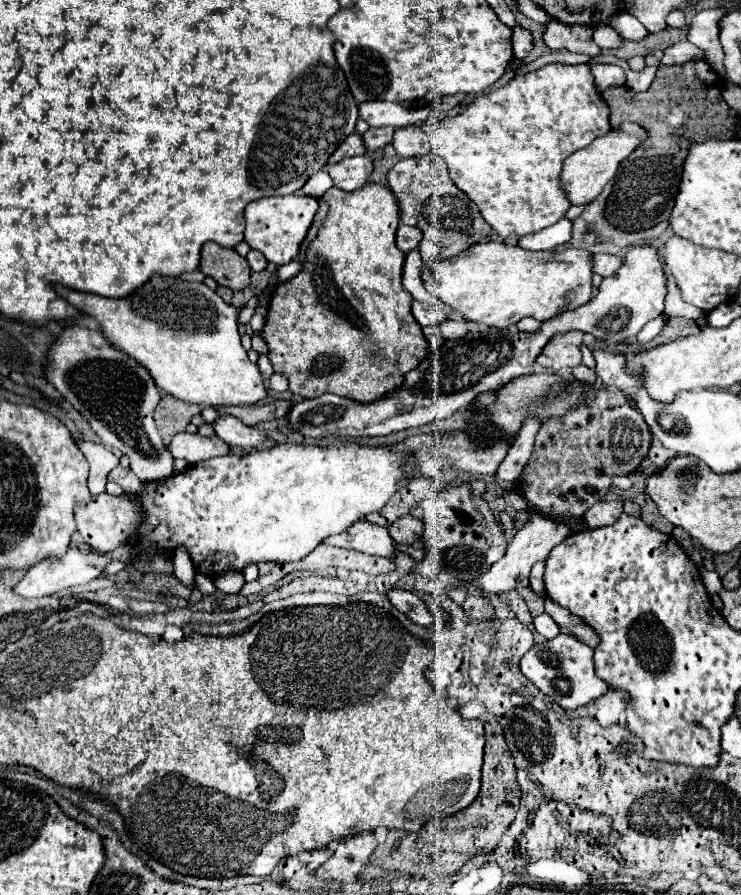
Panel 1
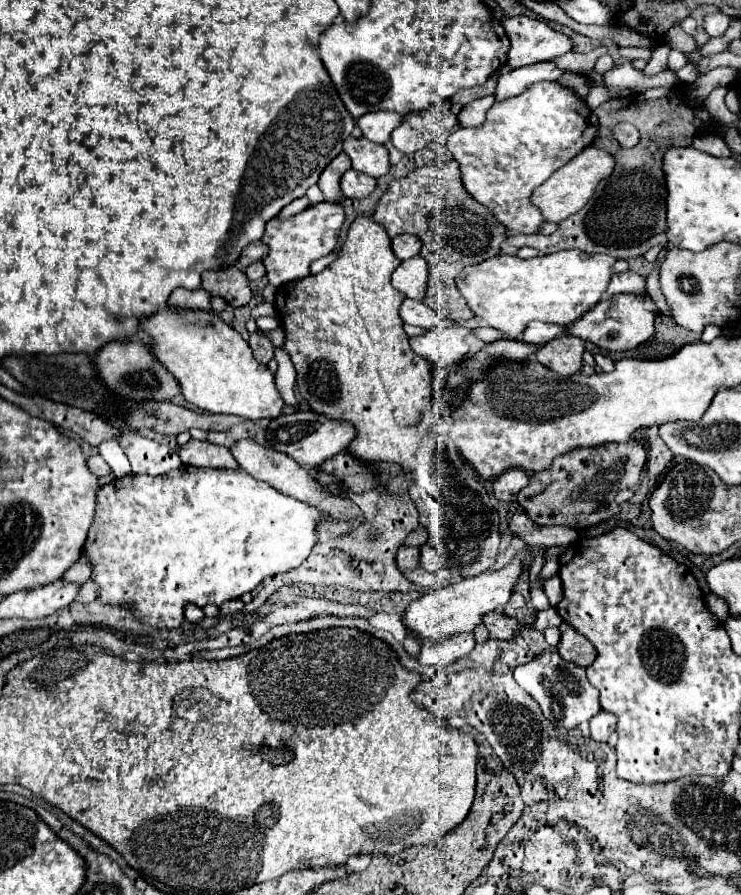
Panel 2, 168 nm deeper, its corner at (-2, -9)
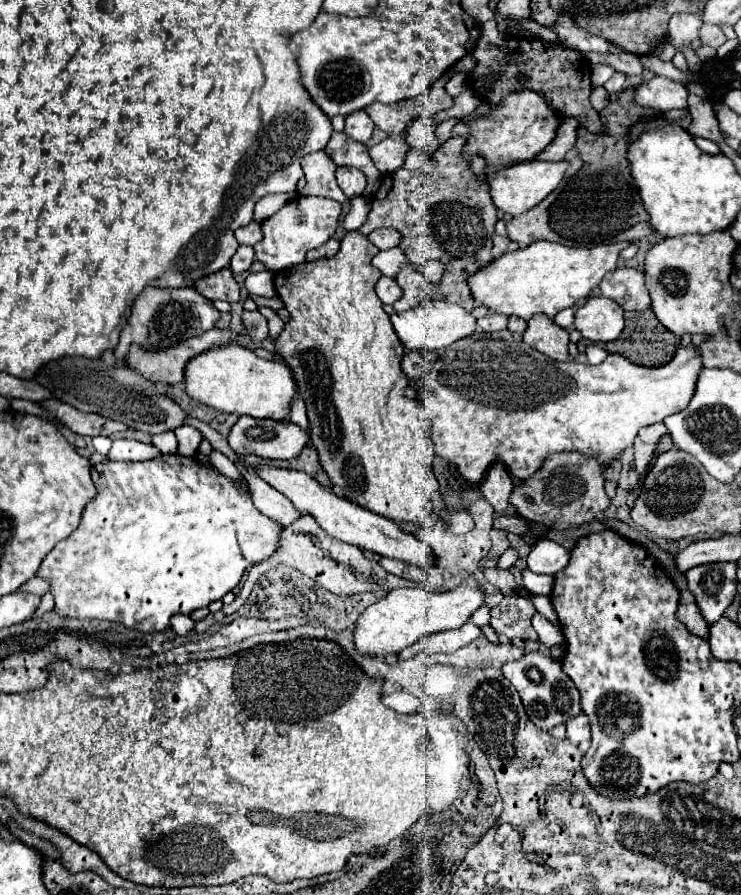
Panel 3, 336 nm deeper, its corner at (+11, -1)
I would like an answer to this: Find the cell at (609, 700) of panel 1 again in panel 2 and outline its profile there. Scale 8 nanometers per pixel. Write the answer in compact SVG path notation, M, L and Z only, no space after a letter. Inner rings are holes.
M605 711L595 715L589 723L591 723L591 737L593 741L599 743L607 743L617 729L617 719L613 717L613 713L605 713Z

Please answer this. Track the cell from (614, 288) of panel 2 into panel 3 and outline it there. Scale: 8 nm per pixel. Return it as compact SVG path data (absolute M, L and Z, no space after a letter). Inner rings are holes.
M616 267L616 271L608 273L600 291L604 297L616 301L624 311L644 311L650 309L650 295L644 285L644 273L632 267Z

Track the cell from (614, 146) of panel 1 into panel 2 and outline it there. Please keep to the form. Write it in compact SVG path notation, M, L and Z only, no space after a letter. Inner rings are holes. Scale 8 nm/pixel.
M587 147L577 157L573 157L573 161L569 161L567 165L557 169L541 187L537 187L531 195L531 201L541 209L543 217L547 221L559 223L585 207L585 203L593 197L601 179L605 179L605 177L609 177L609 173L613 173L613 165L615 165L615 157L611 153L597 149L597 147Z

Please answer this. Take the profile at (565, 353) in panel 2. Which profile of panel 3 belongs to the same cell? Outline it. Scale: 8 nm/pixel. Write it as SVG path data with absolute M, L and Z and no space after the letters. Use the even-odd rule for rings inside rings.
M538 313L528 321L528 329L524 331L524 341L556 361L568 359L568 343L570 343L568 331L558 327L552 319L544 317L542 313Z

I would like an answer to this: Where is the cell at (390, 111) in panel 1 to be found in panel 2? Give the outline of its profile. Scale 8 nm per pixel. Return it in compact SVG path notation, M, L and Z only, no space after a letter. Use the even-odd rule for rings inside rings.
M373 111L357 119L357 125L363 131L363 137L367 137L373 143L387 143L393 129L401 125L401 119L405 119L399 113L393 111Z

